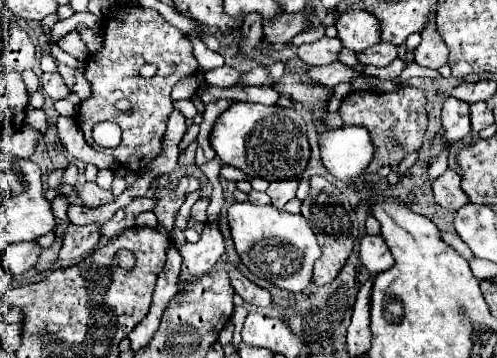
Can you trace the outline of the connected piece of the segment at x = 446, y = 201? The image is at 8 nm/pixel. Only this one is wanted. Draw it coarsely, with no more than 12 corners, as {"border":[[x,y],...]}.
{"border":[[448,168],[434,184],[434,200],[442,208],[458,210],[466,194],[460,176]]}

